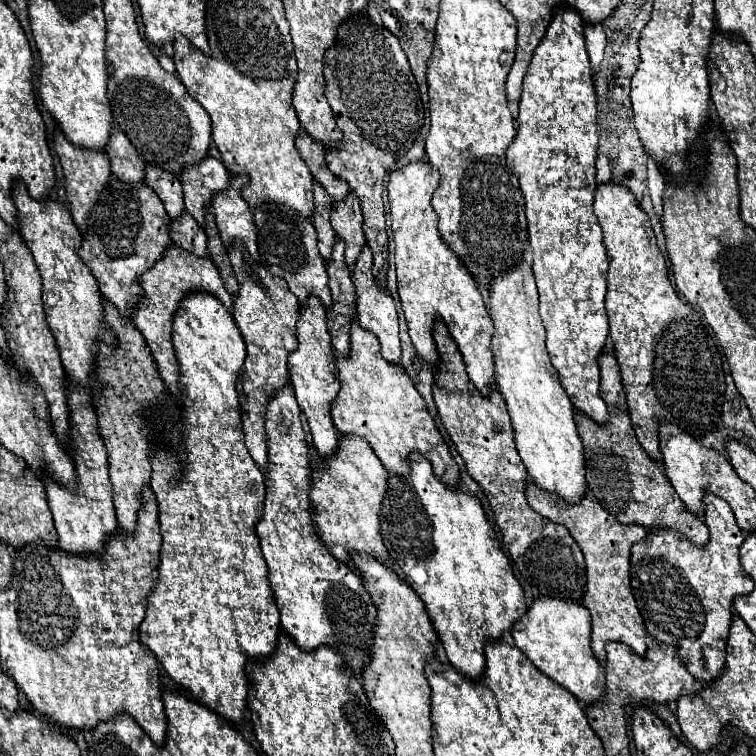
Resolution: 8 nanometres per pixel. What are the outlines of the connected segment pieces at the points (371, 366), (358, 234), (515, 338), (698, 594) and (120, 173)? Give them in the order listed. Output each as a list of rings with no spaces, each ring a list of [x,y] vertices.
[[[352,323],[350,345],[352,345],[350,357],[340,357],[340,353],[336,353],[338,373],[340,373],[340,377],[338,377],[340,379],[340,393],[332,405],[332,419],[334,419],[338,433],[340,435],[358,435],[358,437],[366,439],[368,445],[374,449],[376,457],[386,467],[386,471],[390,471],[392,475],[400,475],[400,477],[410,477],[410,459],[408,457],[410,457],[410,453],[420,453],[432,463],[434,475],[440,479],[440,483],[444,483],[452,489],[458,489],[458,485],[460,485],[458,465],[456,465],[454,457],[450,455],[448,445],[444,443],[440,431],[436,429],[436,423],[426,409],[426,401],[416,391],[410,377],[404,373],[404,369],[400,365],[390,365],[382,359],[378,339],[372,333],[358,327],[358,323]]]
[[[348,193],[348,199],[344,203],[334,203],[330,223],[336,235],[346,243],[344,257],[348,269],[354,269],[356,259],[360,255],[360,247],[366,245],[366,237],[362,231],[362,211],[356,195]]]
[[[526,261],[492,283],[488,307],[494,321],[492,351],[496,359],[496,385],[512,417],[516,449],[530,479],[540,489],[570,505],[578,505],[590,493],[586,483],[584,445],[576,431],[574,407],[544,347],[546,335],[538,313],[538,289]]]
[[[706,495],[706,525],[710,529],[710,541],[706,547],[698,549],[688,539],[684,539],[676,531],[658,529],[650,533],[644,541],[636,543],[632,547],[632,567],[630,567],[630,585],[638,603],[638,609],[644,617],[646,631],[652,639],[660,641],[662,645],[676,647],[676,653],[684,667],[690,671],[694,679],[698,679],[704,687],[708,687],[712,681],[716,681],[724,667],[726,667],[726,641],[732,625],[732,605],[738,595],[748,595],[754,589],[752,577],[744,571],[738,551],[744,543],[744,533],[736,525],[734,513],[724,499],[716,495]]]
[[[114,127],[110,145],[108,145],[108,157],[112,161],[112,173],[120,181],[128,181],[132,185],[140,185],[146,179],[146,163],[140,159],[138,151],[132,147],[128,137]]]

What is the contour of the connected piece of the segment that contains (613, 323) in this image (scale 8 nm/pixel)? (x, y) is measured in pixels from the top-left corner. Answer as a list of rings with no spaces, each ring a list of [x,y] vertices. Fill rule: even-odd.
[[[606,183],[596,187],[594,213],[604,231],[604,245],[608,255],[608,293],[606,293],[606,311],[610,319],[610,337],[614,343],[616,361],[620,365],[622,383],[628,399],[630,419],[638,441],[656,463],[662,463],[662,453],[658,447],[658,429],[656,423],[674,423],[688,435],[700,439],[720,423],[722,403],[724,403],[724,369],[722,357],[716,345],[714,335],[704,327],[702,317],[694,311],[692,305],[684,303],[670,279],[666,259],[662,257],[654,231],[650,227],[648,215],[638,207],[634,195],[616,183]]]

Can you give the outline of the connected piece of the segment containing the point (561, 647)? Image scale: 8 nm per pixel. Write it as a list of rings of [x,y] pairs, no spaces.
[[[536,599],[526,615],[512,627],[516,647],[546,677],[568,689],[582,705],[598,703],[606,695],[606,673],[592,653],[590,635],[592,621],[588,609],[576,603],[560,603],[560,599]]]

